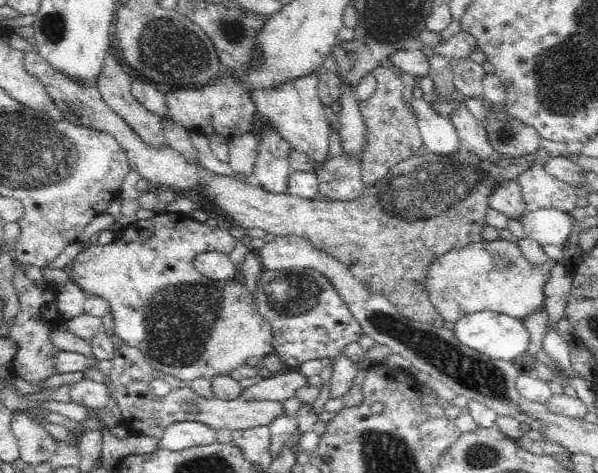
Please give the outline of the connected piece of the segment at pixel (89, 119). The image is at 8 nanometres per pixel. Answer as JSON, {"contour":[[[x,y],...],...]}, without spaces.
{"contour":[[[31,50],[26,53],[23,57],[23,66],[27,73],[43,82],[47,94],[63,112],[65,119],[73,124],[111,134],[126,153],[130,169],[138,171],[143,179],[153,184],[167,185],[178,193],[201,193],[211,203],[220,207],[221,211],[229,213],[245,229],[258,227],[274,236],[295,235],[305,238],[317,251],[327,253],[346,265],[370,293],[383,295],[404,317],[437,328],[443,327],[445,320],[439,316],[431,304],[429,293],[425,290],[427,271],[431,269],[431,263],[437,257],[443,257],[451,249],[463,248],[465,245],[482,241],[481,232],[483,226],[487,225],[485,213],[490,207],[488,197],[495,190],[496,183],[503,178],[517,180],[531,164],[545,165],[551,157],[540,147],[534,154],[504,158],[497,163],[478,159],[475,154],[463,149],[453,155],[435,155],[425,151],[422,155],[417,154],[394,165],[383,179],[366,186],[362,195],[351,201],[327,199],[319,201],[287,193],[273,194],[253,181],[243,182],[227,175],[217,174],[201,163],[191,164],[179,150],[173,149],[169,144],[160,148],[147,144],[139,138],[139,134],[135,134],[135,130],[131,129],[121,115],[111,109],[96,85],[83,84],[81,80],[63,74],[61,70],[53,68],[37,51]]]}

